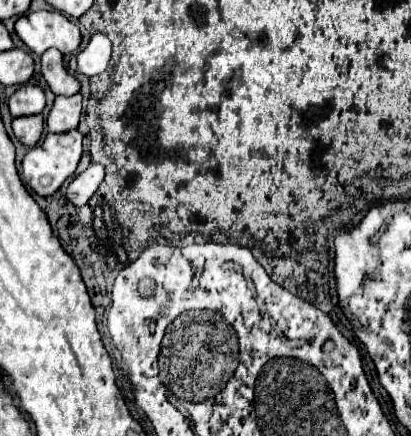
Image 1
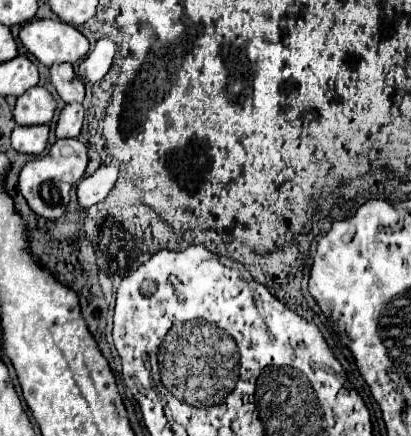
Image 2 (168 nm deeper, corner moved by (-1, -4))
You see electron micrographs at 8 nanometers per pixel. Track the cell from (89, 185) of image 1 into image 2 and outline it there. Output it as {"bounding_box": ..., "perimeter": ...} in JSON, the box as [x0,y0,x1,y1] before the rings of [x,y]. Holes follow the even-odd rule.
{"bounding_box":[77,166,117,208],"perimeter":[[[101,166],[95,170],[89,178],[81,178],[77,182],[77,200],[81,208],[89,208],[109,194],[117,180],[117,168],[115,166]]]}

